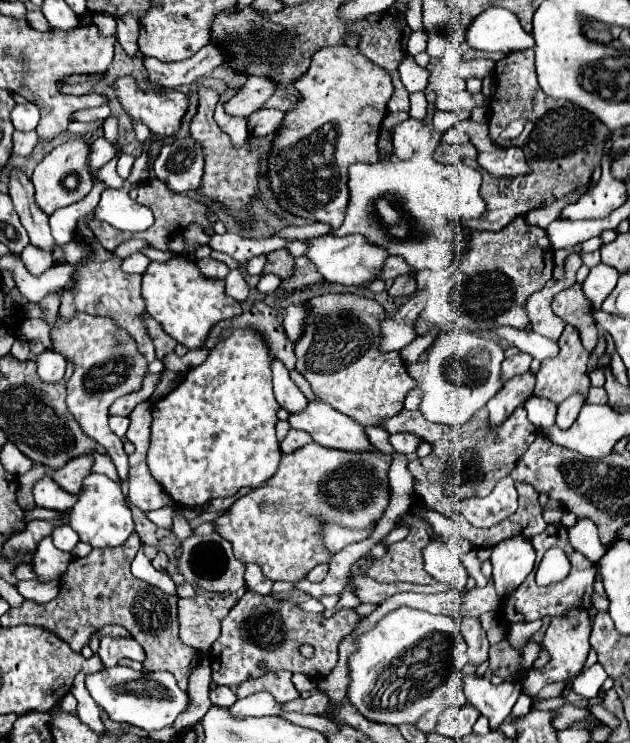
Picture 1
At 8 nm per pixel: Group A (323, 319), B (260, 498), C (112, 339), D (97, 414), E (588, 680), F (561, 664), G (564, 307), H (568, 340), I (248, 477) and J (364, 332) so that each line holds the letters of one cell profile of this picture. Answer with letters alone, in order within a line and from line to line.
A J
B
C D
E
F
G
H
I

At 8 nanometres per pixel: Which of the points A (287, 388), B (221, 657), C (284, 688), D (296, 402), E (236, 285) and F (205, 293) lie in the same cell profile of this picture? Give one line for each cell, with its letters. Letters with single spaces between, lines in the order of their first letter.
A D
B
C
E
F

